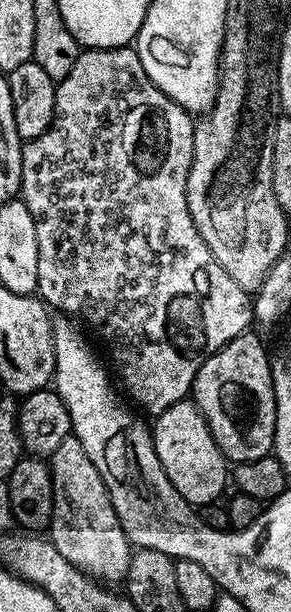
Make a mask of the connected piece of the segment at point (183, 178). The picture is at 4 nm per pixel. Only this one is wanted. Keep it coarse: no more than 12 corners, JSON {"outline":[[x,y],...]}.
{"outline":[[84,48],[22,147],[36,292],[151,414],[249,331],[193,117]]}

